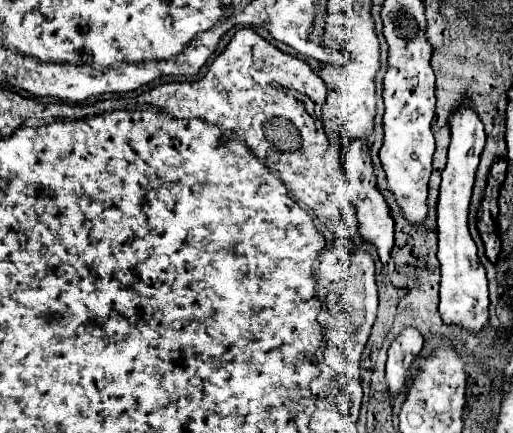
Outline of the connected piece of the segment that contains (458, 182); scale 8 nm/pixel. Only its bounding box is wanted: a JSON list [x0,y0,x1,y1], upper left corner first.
[438,102,488,336]

